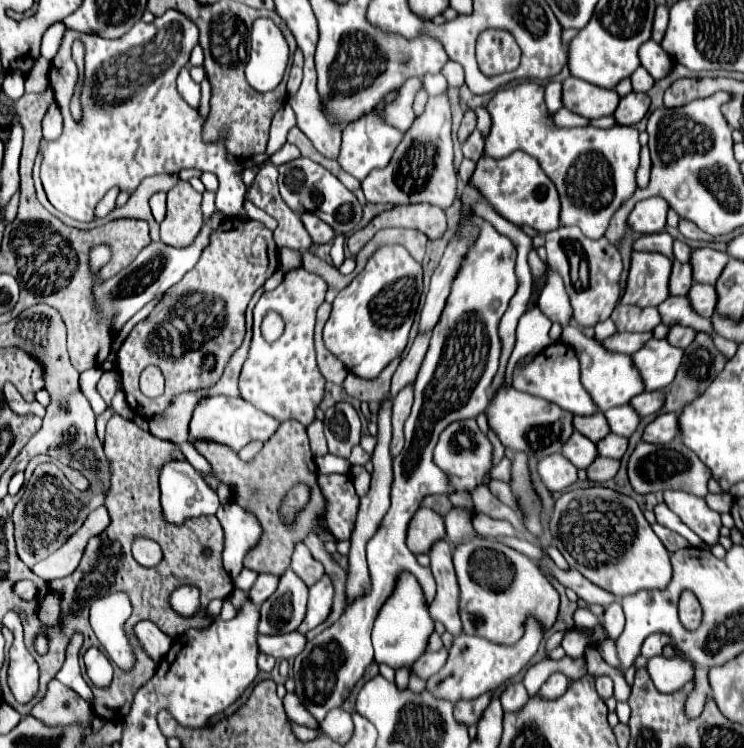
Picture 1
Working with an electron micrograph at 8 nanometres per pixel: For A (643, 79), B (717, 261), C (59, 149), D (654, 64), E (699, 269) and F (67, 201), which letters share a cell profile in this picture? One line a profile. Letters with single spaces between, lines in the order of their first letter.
A
B E
C F
D

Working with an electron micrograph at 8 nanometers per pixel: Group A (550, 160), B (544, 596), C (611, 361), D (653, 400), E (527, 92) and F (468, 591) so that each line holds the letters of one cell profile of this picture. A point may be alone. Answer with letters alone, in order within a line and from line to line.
A E
B F
C
D

